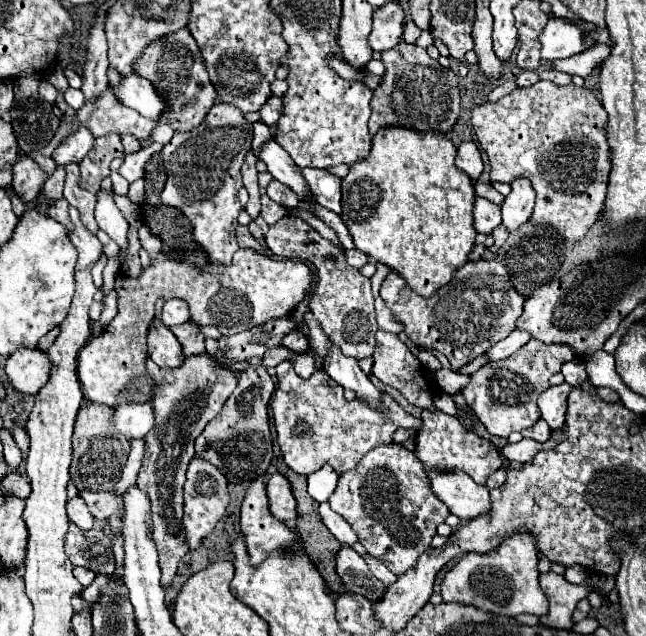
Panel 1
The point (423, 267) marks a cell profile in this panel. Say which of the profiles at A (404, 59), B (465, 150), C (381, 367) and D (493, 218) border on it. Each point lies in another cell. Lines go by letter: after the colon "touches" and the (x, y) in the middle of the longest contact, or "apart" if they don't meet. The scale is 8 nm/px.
A: touches (409, 128)
B: touches (461, 169)
C: apart
D: touches (473, 216)

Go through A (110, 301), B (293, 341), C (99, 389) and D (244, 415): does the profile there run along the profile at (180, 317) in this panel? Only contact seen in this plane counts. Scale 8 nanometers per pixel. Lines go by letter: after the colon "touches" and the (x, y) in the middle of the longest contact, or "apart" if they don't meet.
A: apart
B: apart
C: touches (183, 301)
D: apart

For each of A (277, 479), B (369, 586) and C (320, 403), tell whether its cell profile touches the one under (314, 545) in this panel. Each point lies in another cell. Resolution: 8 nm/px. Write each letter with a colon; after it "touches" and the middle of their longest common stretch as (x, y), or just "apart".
A: touches (296, 505)
B: touches (335, 570)
C: touches (289, 466)

